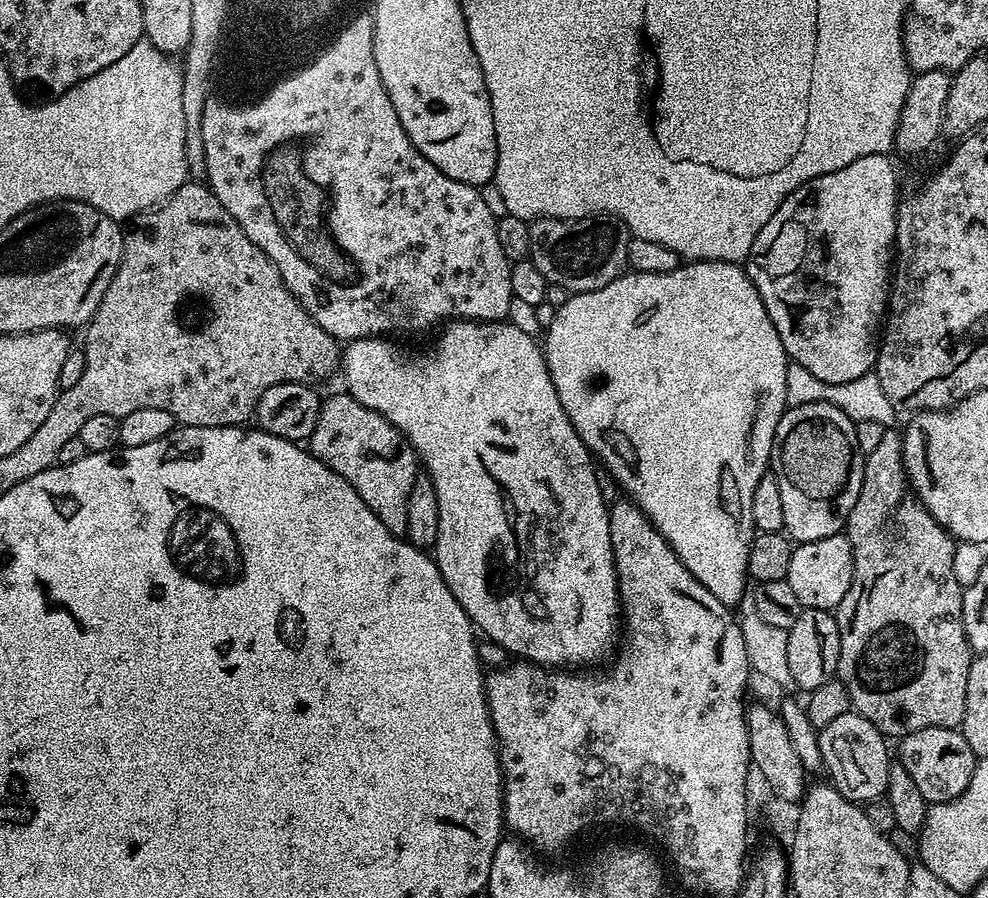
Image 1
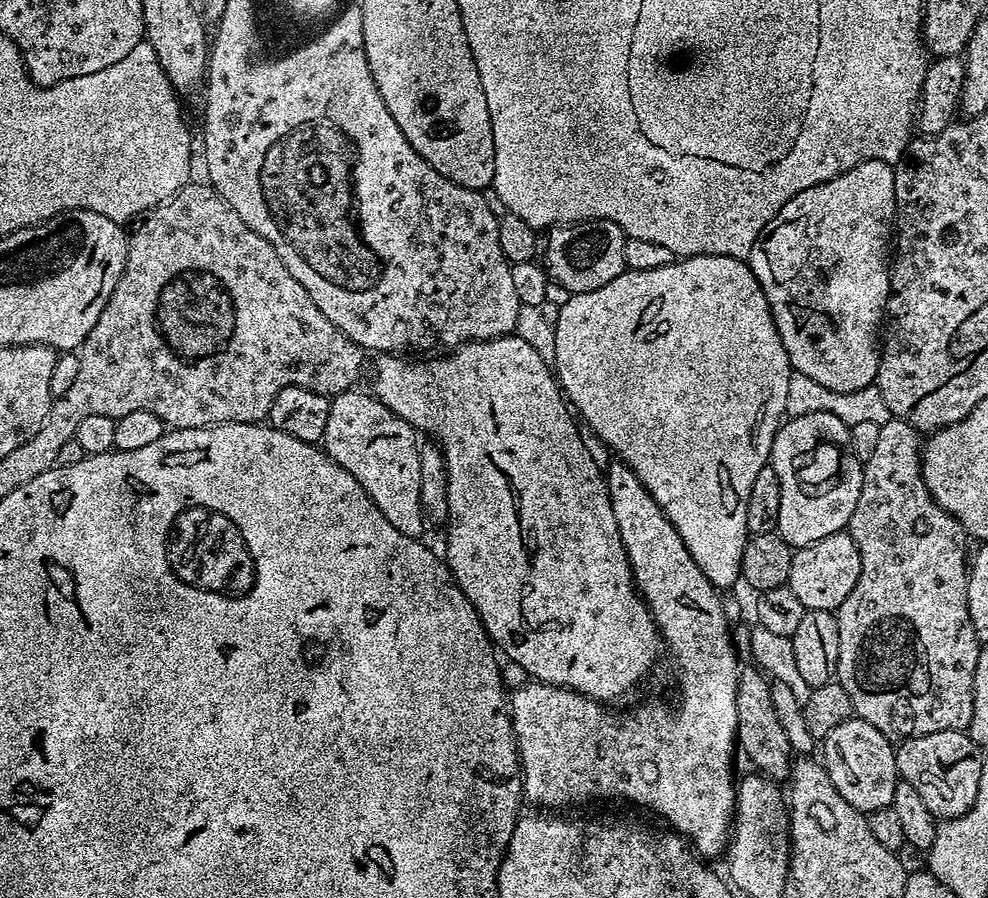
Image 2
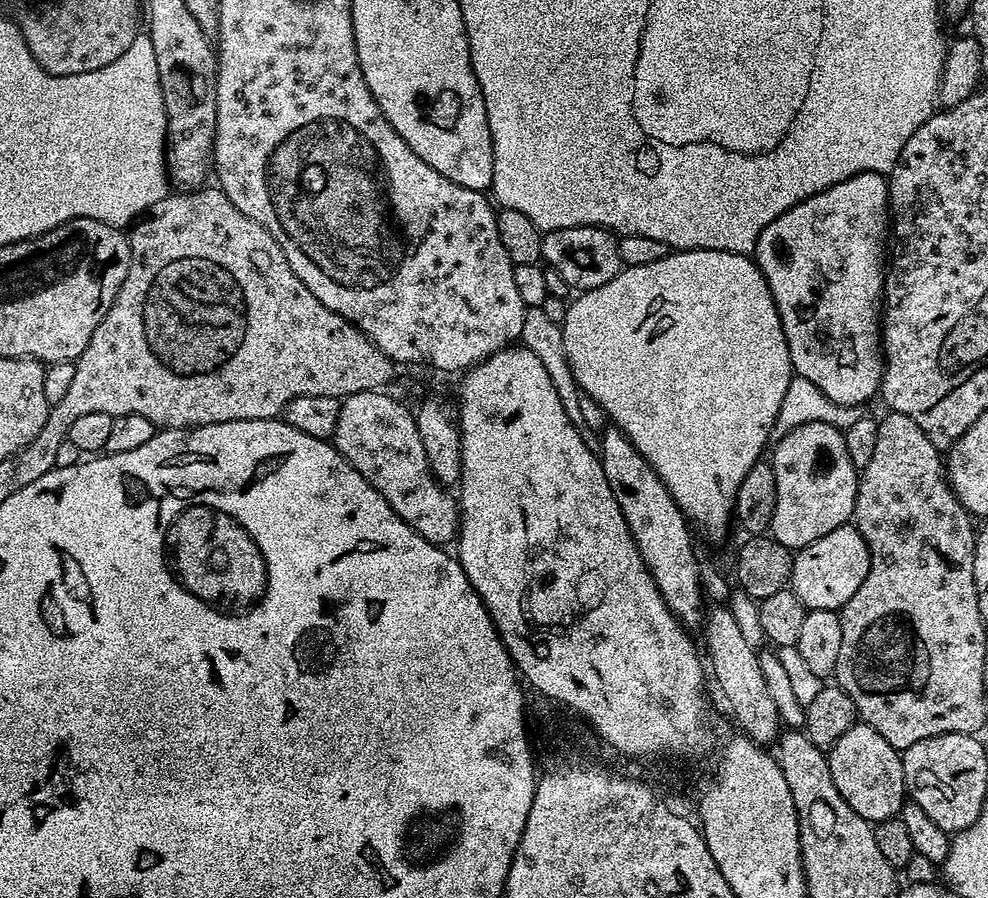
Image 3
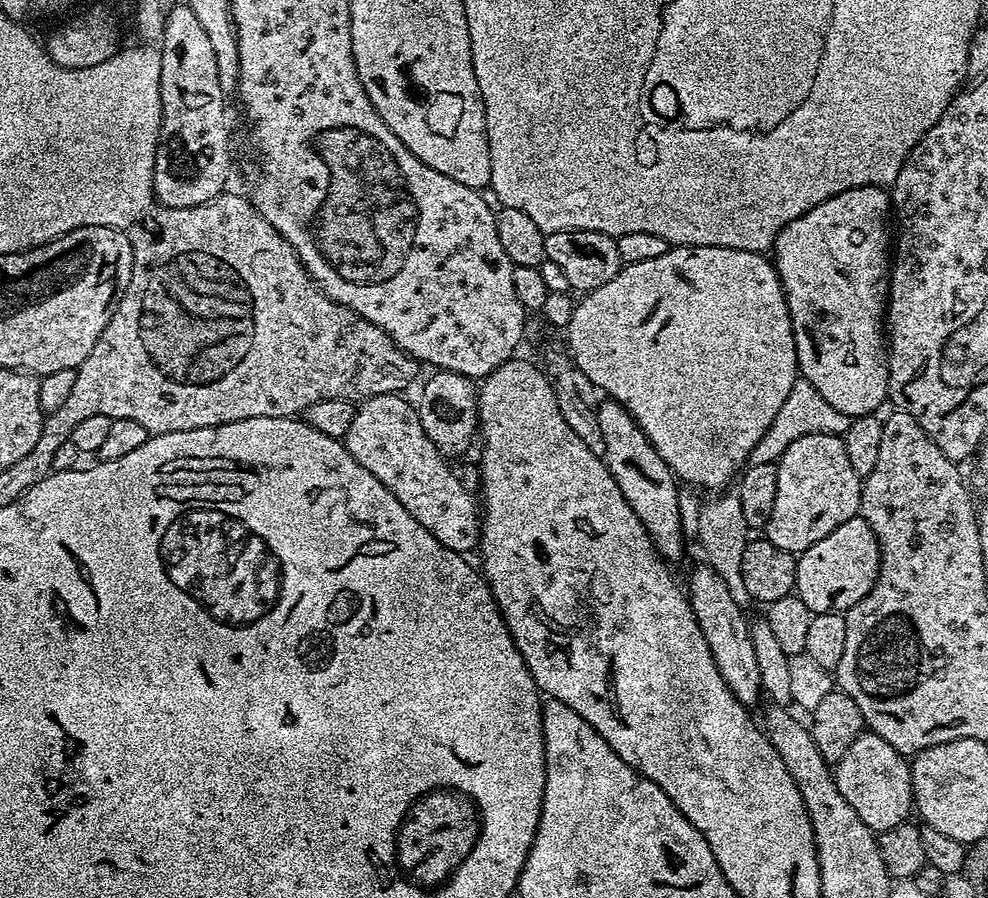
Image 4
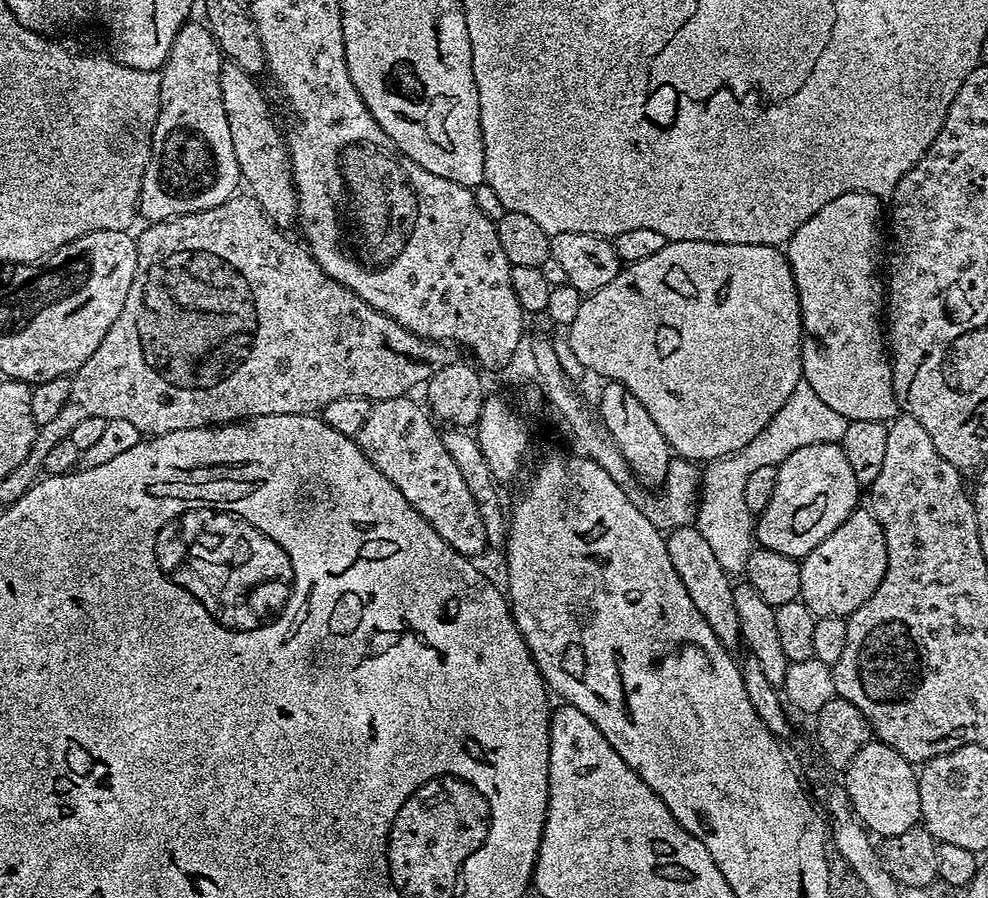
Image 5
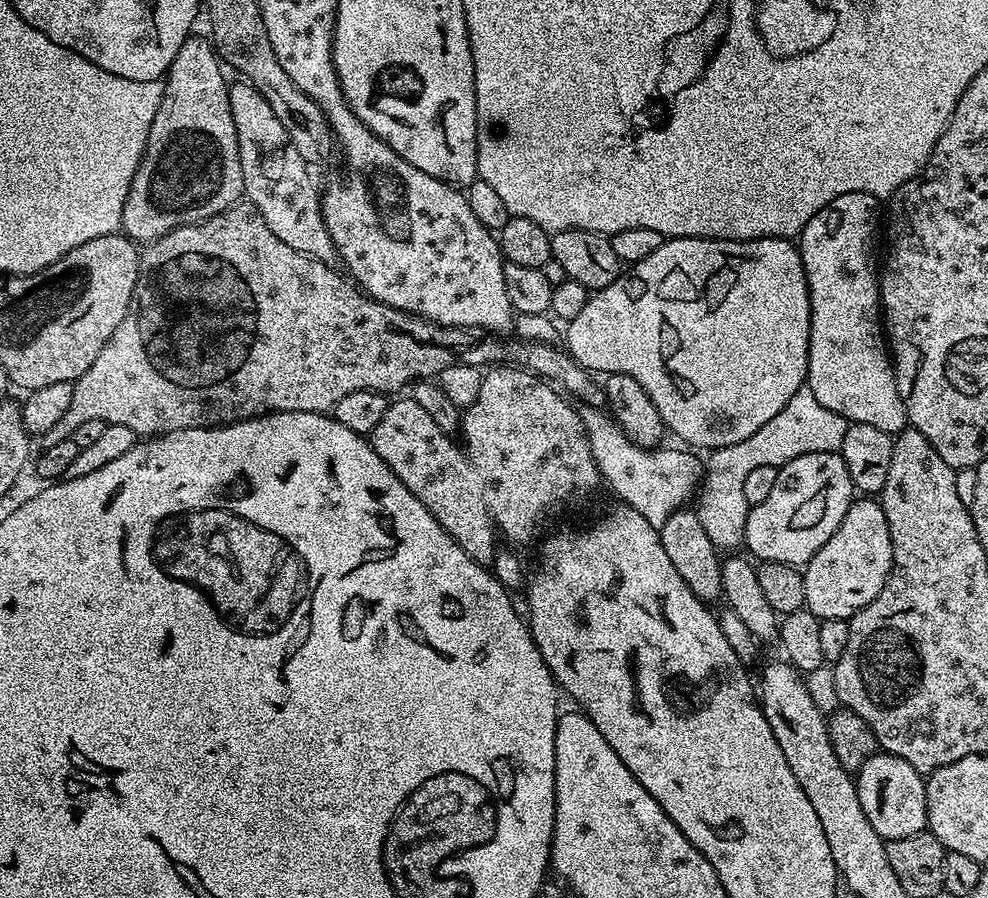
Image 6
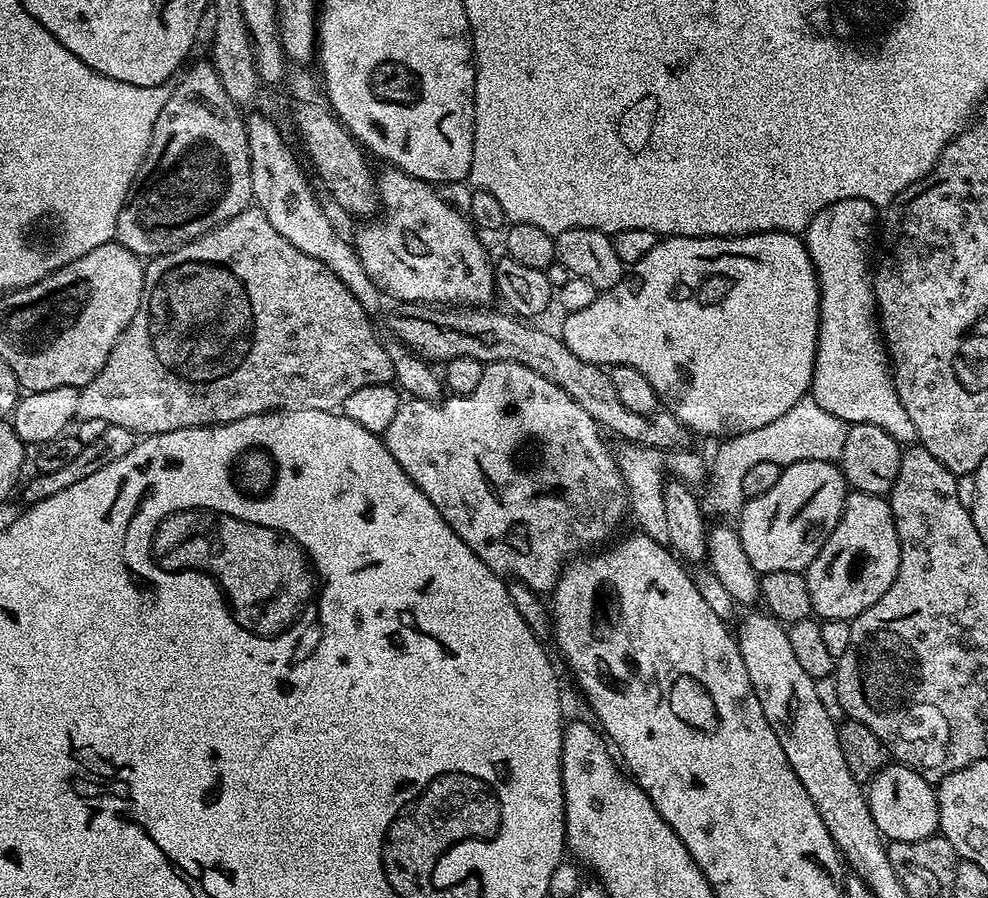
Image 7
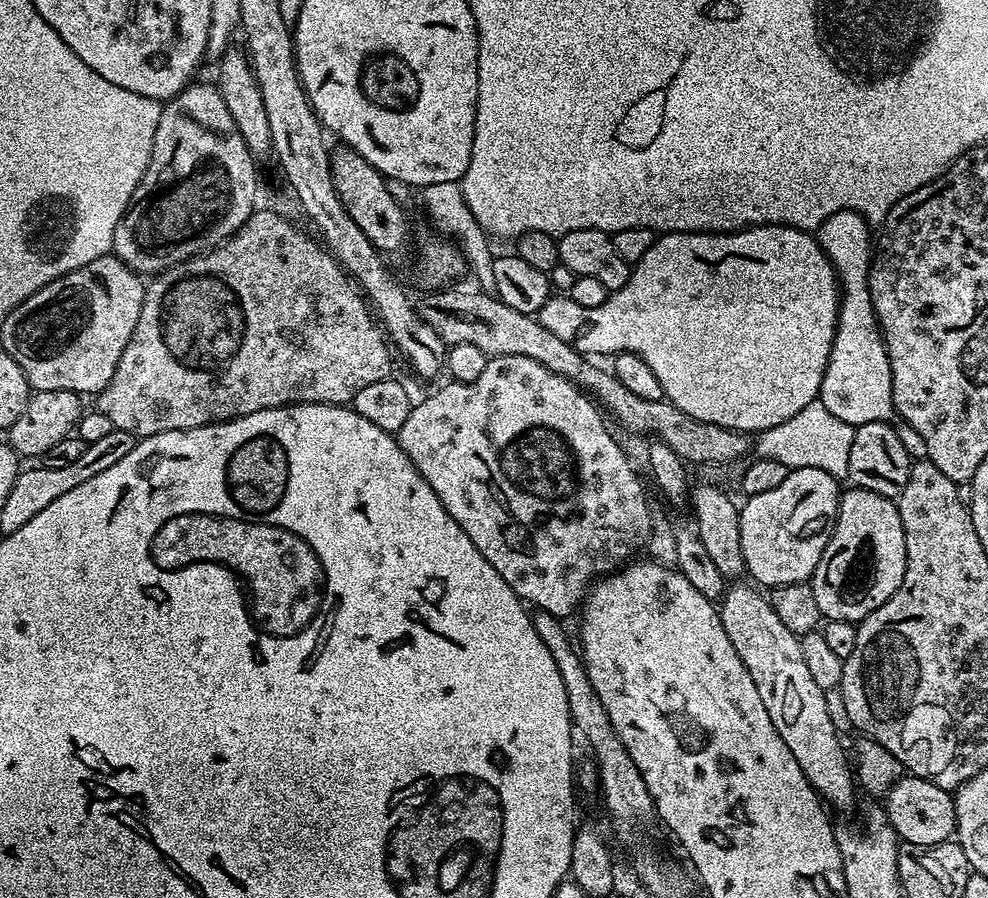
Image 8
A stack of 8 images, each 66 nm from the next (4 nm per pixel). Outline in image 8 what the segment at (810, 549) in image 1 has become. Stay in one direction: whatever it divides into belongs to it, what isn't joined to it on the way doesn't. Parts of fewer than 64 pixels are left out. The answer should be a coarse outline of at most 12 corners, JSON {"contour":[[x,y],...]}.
{"contour":[[849,487],[810,581],[824,620],[902,586],[896,500]]}

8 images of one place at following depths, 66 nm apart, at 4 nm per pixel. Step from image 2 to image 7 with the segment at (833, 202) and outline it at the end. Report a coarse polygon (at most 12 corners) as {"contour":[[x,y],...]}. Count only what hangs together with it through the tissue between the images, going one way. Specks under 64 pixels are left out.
{"contour":[[877,205],[826,206],[811,399],[917,443],[872,291]]}

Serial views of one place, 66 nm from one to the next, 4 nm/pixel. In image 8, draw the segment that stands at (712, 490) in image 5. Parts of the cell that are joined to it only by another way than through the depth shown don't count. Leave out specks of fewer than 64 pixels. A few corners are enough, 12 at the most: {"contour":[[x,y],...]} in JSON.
{"contour":[[826,406],[759,433],[754,452],[789,470],[848,475],[855,427]]}

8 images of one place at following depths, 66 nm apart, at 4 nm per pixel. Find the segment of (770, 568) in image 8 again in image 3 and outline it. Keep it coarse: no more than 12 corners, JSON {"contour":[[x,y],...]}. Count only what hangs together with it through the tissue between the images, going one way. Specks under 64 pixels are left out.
{"contour":[[806,422],[770,463],[770,535],[799,550],[852,520],[843,431]]}

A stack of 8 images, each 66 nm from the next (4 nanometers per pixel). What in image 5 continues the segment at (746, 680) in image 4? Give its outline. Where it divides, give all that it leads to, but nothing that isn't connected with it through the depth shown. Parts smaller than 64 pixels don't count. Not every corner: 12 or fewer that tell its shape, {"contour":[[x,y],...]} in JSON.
{"contour":[[692,524],[671,529],[670,562],[721,647],[741,643],[734,584]]}

